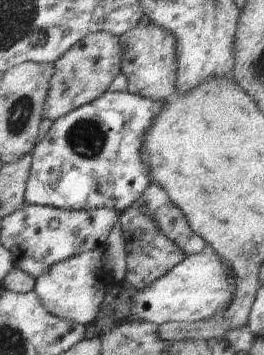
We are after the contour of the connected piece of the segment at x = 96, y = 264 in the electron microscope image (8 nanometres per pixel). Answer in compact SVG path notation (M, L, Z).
M100 245L98 249L55 263L37 279L35 292L40 296L48 311L59 318L80 322L85 326L95 323L100 317L101 305L104 296L107 295L107 285L111 279L106 270L104 249L105 246Z

